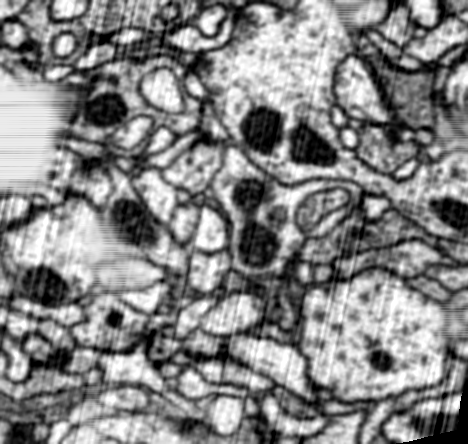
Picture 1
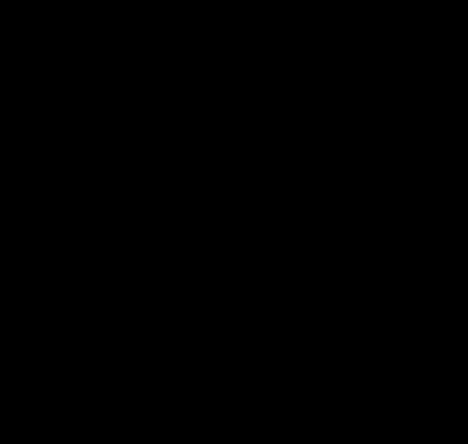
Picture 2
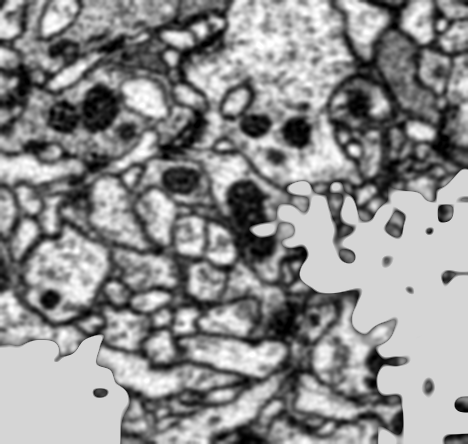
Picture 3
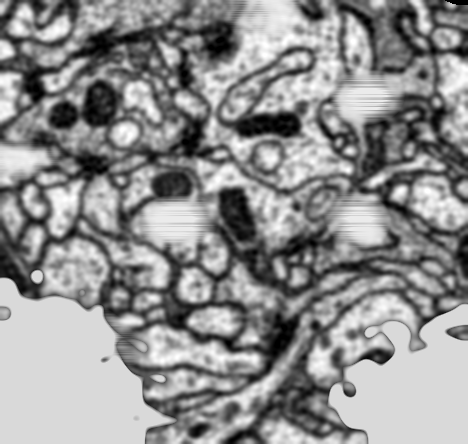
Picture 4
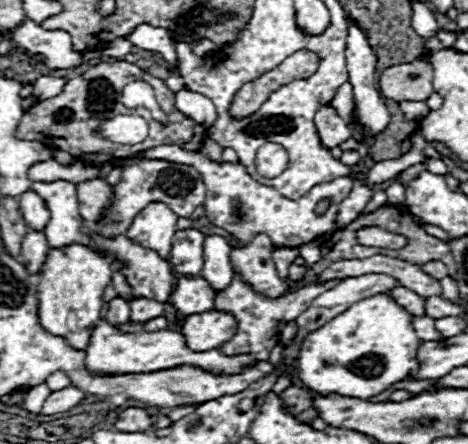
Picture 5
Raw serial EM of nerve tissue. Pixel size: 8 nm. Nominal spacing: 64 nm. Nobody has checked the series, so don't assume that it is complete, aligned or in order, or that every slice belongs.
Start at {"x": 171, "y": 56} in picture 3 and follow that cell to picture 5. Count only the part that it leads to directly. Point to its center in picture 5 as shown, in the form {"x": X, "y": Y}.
{"x": 146, "y": 37}

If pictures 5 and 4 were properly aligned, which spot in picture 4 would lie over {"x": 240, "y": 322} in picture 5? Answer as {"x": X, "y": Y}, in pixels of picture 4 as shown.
{"x": 240, "y": 320}

